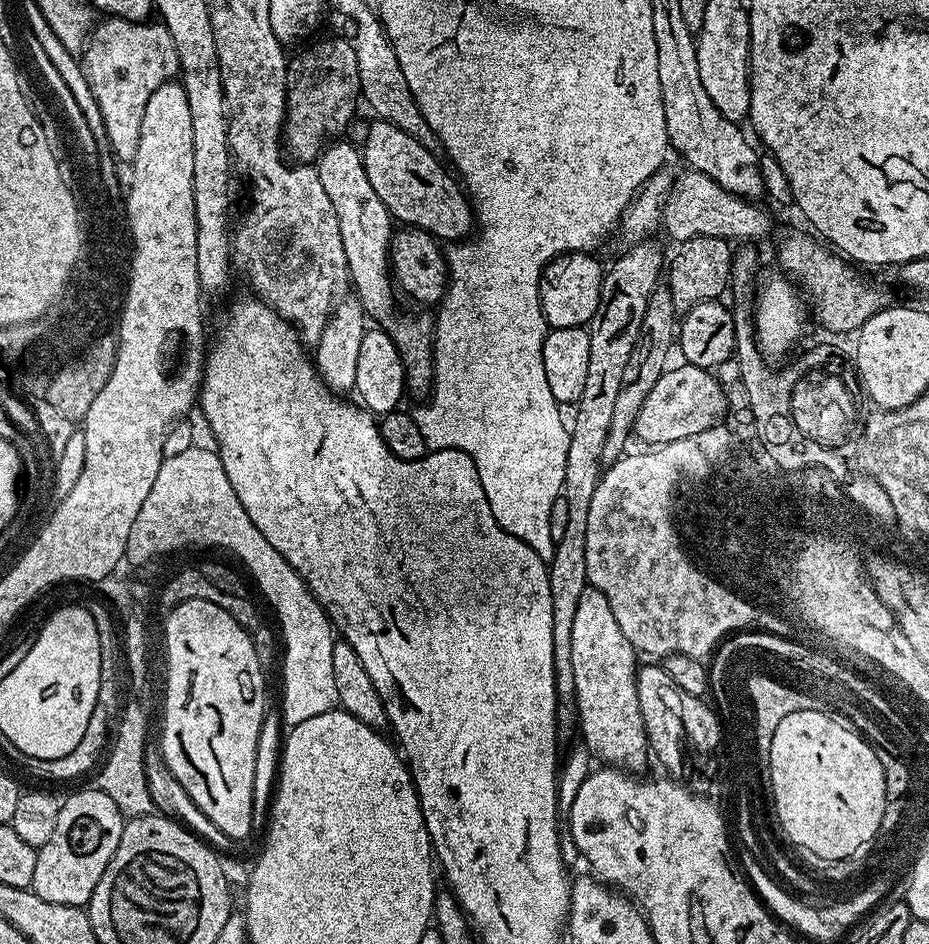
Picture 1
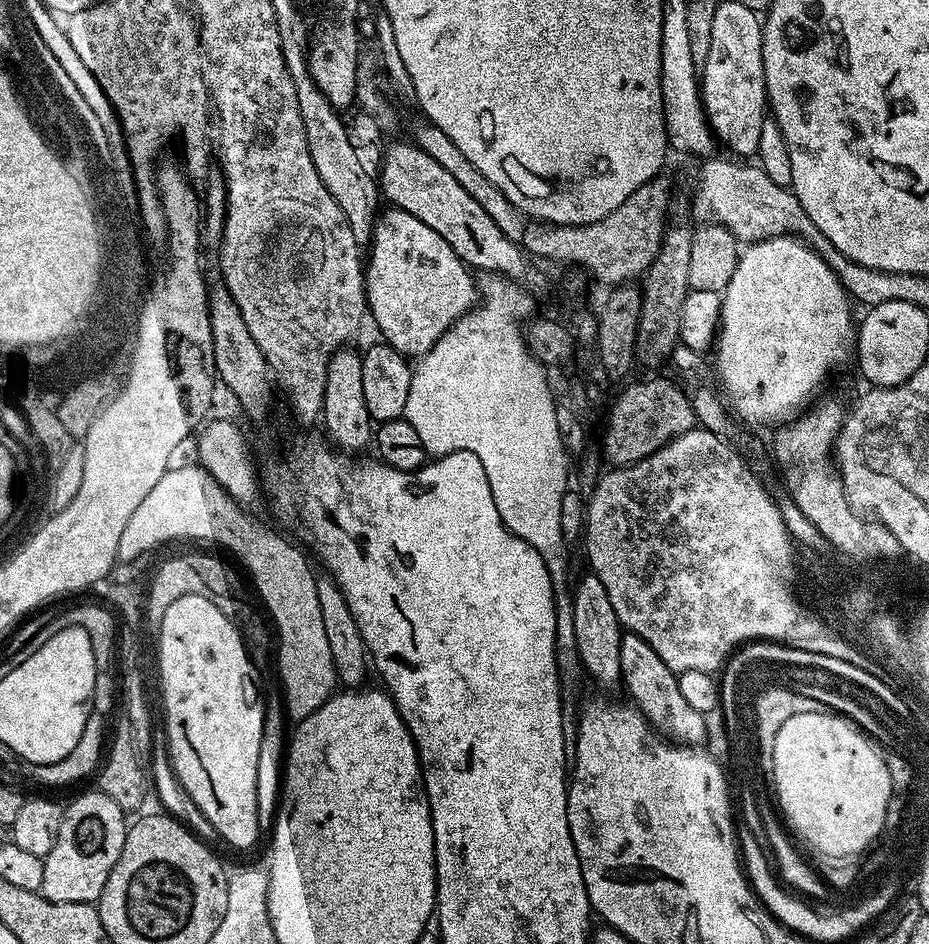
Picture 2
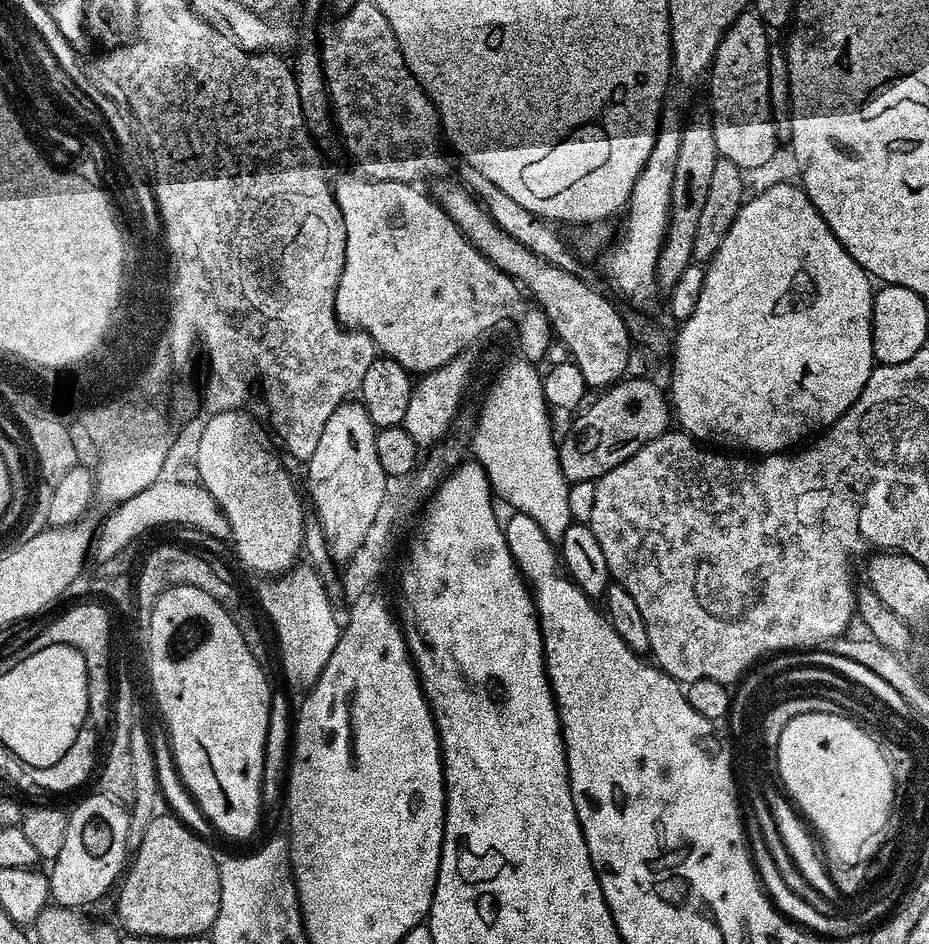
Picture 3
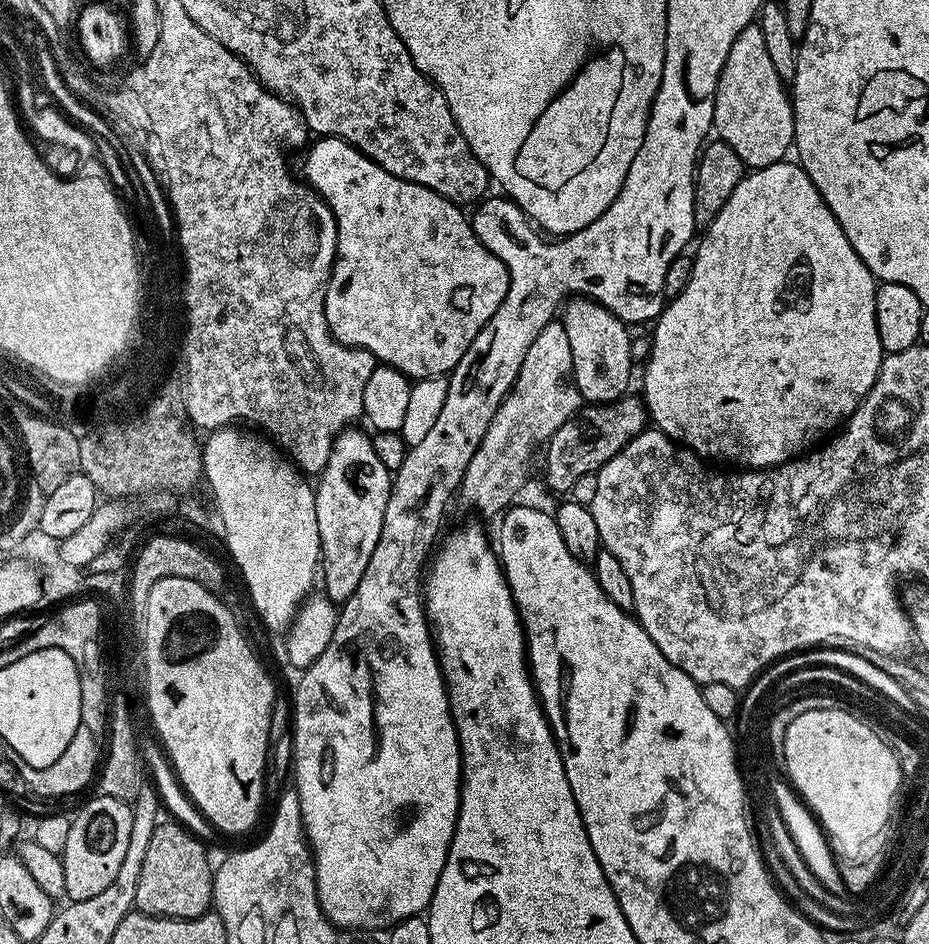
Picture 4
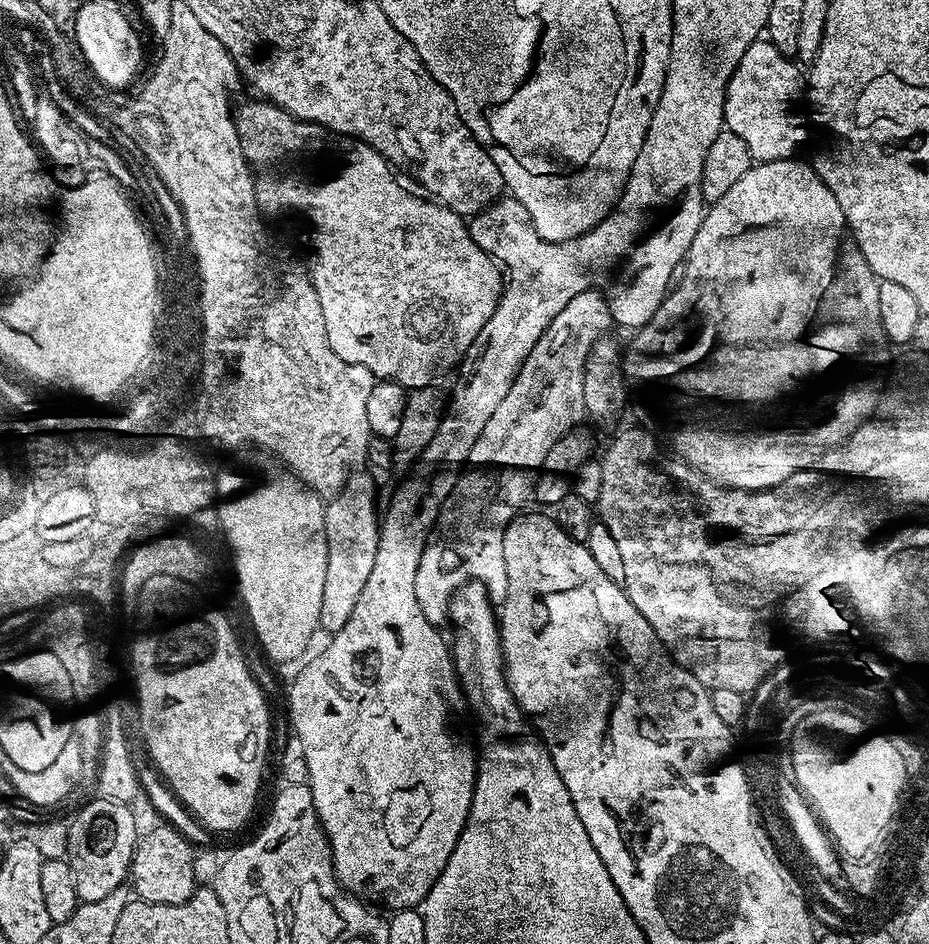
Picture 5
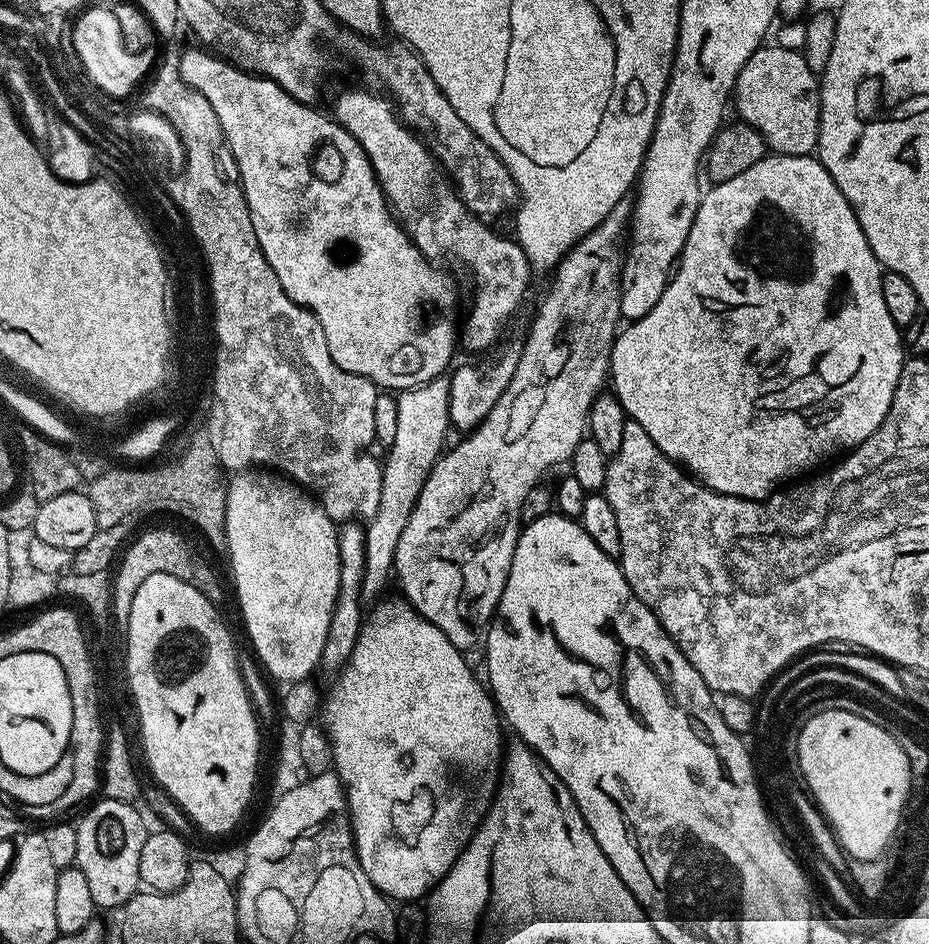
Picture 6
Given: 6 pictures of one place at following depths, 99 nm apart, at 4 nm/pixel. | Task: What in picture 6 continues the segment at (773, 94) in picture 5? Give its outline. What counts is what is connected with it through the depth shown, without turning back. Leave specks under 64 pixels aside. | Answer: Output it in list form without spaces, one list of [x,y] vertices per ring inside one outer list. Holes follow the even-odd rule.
[[[761,46],[754,54],[750,54],[750,62],[746,62],[746,66],[742,66],[742,70],[736,79],[736,87],[734,89],[734,108],[740,111],[739,119],[745,124],[749,124],[754,130],[758,130],[758,134],[762,134],[765,145],[775,155],[778,156],[810,156],[816,151],[816,139],[818,138],[818,130],[820,129],[820,81],[817,73],[810,70],[810,66],[806,66],[806,58],[803,51],[795,48],[786,48],[777,46],[777,48],[768,48],[769,46]]]

